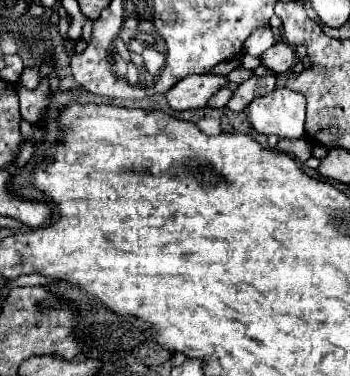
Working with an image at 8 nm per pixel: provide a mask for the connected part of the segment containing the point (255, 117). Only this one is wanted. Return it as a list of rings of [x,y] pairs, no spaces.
[[[276,88],[266,96],[260,96],[252,100],[246,108],[248,122],[258,134],[274,134],[278,138],[302,138],[304,136],[304,120],[306,120],[306,100],[302,94],[288,90],[288,88]]]

